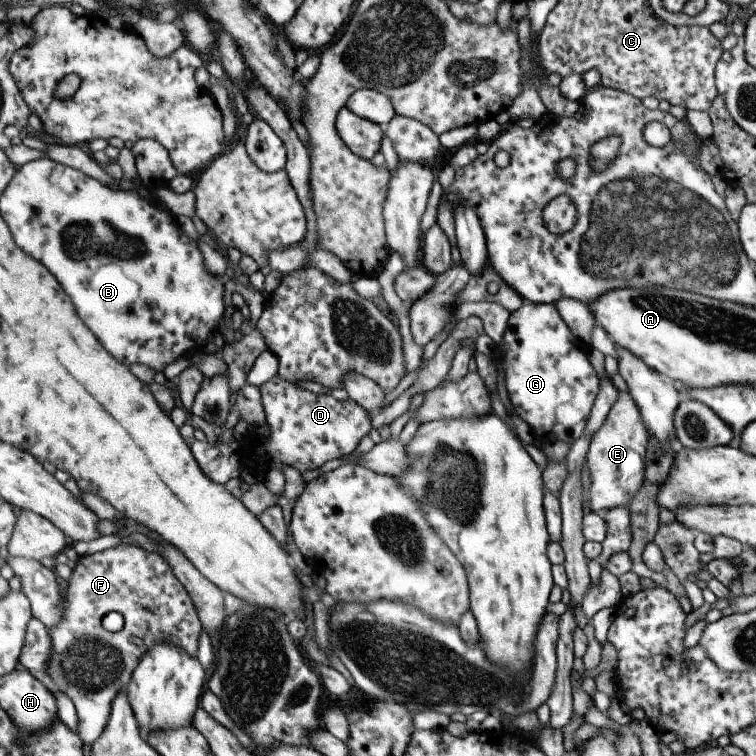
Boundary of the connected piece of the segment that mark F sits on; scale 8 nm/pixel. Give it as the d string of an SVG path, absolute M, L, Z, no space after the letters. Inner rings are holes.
M121 543L93 555L79 557L68 580L61 622L50 628L53 648L48 662L48 683L54 691L64 692L76 704L80 718L78 733L85 744L91 747L104 734L112 718L114 701L127 689L137 665L156 644L171 643L192 657L199 656L202 630L204 625L192 596L174 572L172 564L161 553ZM113 611L123 616L124 625L120 631L109 632L103 628L103 618Z

